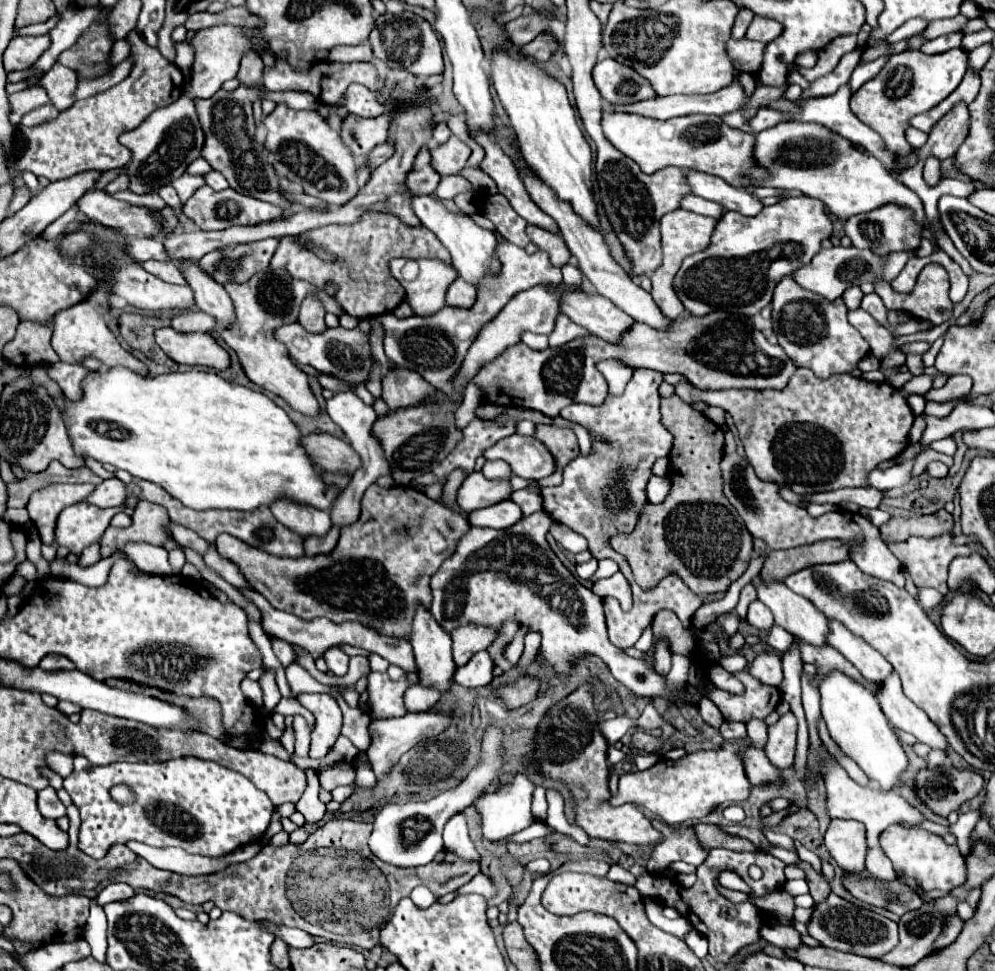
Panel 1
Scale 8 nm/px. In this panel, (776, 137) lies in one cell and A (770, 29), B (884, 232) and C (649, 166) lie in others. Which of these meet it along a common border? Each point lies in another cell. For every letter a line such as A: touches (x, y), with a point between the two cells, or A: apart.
A: apart
B: touches (886, 204)
C: touches (757, 164)

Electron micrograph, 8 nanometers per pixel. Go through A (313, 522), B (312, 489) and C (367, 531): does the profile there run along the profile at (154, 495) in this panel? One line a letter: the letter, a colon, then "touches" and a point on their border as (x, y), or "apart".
A: touches (284, 524)
B: touches (194, 508)
C: touches (256, 546)

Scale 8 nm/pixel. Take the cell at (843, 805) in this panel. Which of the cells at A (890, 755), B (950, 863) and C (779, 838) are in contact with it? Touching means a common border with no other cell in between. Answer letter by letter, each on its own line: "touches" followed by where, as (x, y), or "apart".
A: touches (819, 700)
B: touches (883, 850)
C: apart

